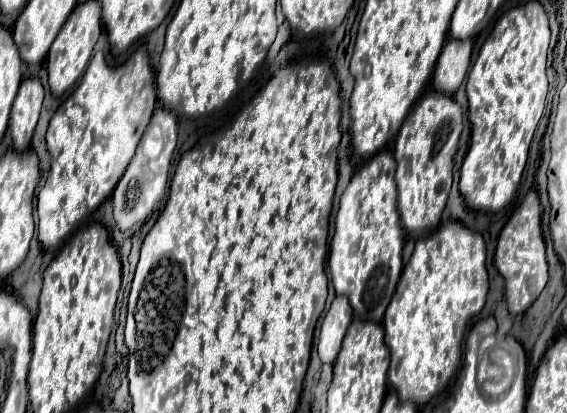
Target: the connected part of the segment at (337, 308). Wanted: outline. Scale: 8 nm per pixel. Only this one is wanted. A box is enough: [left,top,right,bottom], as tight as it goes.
[317,296,353,362]

